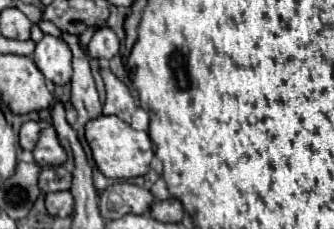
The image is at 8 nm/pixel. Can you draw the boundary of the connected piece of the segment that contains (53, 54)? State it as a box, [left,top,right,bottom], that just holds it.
[34,35,72,85]

